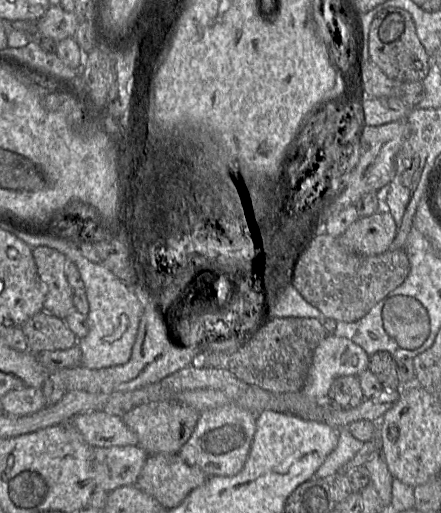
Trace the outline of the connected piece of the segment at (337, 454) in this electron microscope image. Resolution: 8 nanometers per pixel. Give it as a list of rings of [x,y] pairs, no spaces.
[[[347,428],[338,429],[337,432],[337,446],[326,457],[314,477],[331,479],[340,472],[341,468],[357,454],[365,443],[357,440]]]

